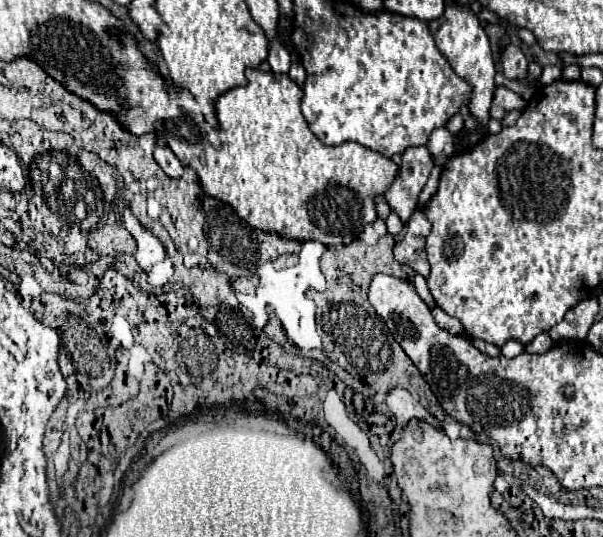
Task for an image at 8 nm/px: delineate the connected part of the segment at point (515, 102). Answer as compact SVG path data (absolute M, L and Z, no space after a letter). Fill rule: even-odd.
M499 86L495 90L495 98L493 98L493 106L491 106L491 118L503 120L503 116L507 112L511 112L511 110L523 110L525 106L527 106L527 100L521 94L517 94L517 92L509 90L509 88Z

